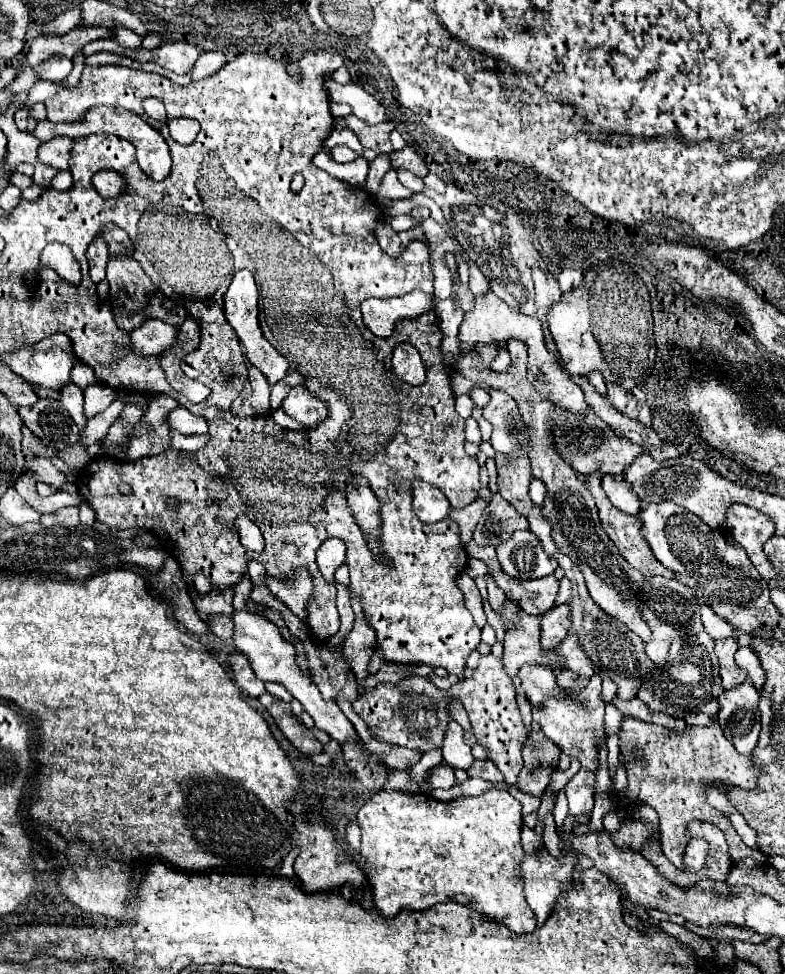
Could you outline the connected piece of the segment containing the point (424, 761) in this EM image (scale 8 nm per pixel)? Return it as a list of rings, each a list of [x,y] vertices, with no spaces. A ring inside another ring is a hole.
[[[434,749],[423,753],[420,761],[416,765],[410,767],[408,771],[412,774],[423,776],[432,766],[440,764],[443,761],[440,749]]]

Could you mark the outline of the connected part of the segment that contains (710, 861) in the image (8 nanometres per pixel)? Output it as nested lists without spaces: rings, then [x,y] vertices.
[[[692,821],[688,825],[688,835],[696,837],[696,839],[704,839],[708,843],[708,857],[706,857],[706,865],[692,875],[694,881],[700,879],[716,879],[716,881],[726,881],[732,861],[728,857],[728,845],[724,839],[724,833],[714,827],[708,825],[704,821]]]

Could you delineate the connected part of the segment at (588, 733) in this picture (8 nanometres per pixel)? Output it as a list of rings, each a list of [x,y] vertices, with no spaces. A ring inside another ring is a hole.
[[[524,664],[518,671],[522,689],[532,705],[532,719],[540,725],[544,735],[552,739],[570,759],[580,761],[580,773],[572,777],[566,785],[566,797],[568,800],[569,814],[591,813],[594,806],[594,775],[600,765],[598,741],[606,741],[604,733],[604,707],[602,701],[602,679],[600,675],[592,675],[590,683],[584,689],[578,689],[574,693],[566,693],[558,687],[556,675],[546,665]]]

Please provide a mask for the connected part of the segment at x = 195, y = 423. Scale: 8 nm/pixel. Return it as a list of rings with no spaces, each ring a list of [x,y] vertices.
[[[176,407],[170,417],[168,417],[168,425],[184,435],[192,435],[192,433],[208,433],[208,423],[204,417],[192,415],[186,407]]]

